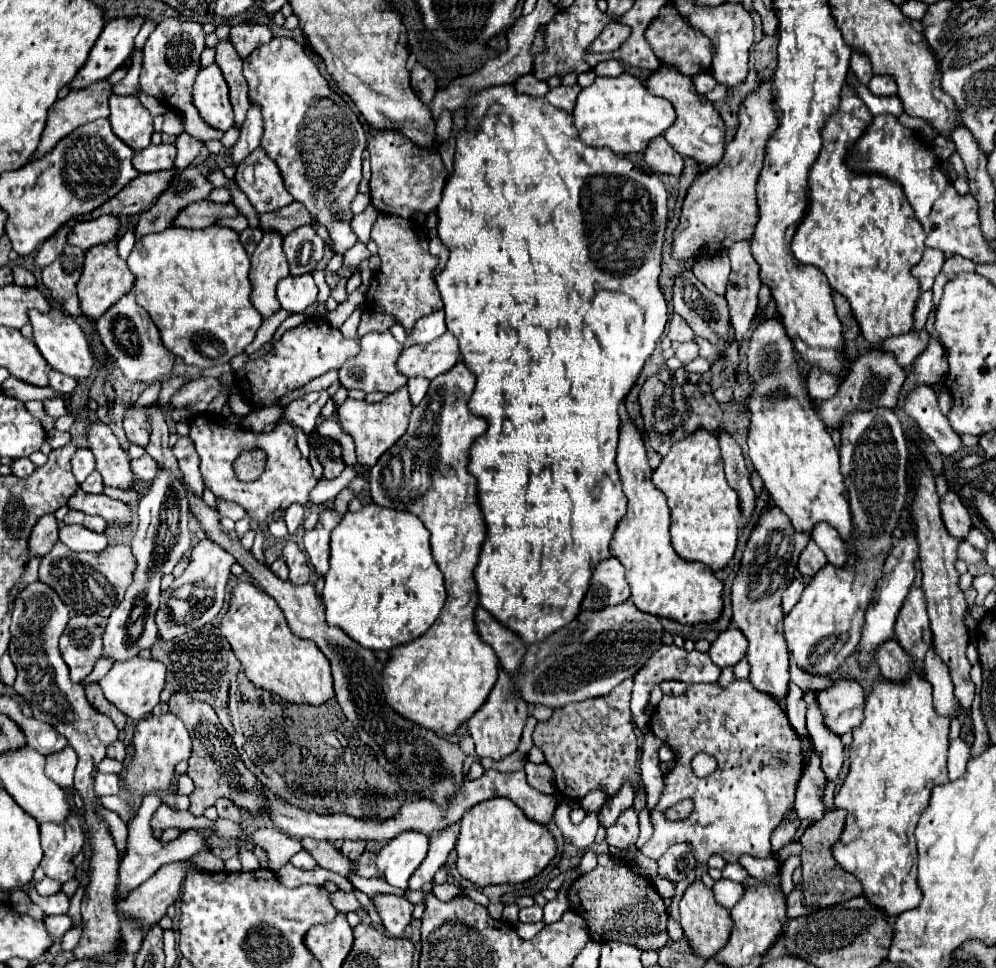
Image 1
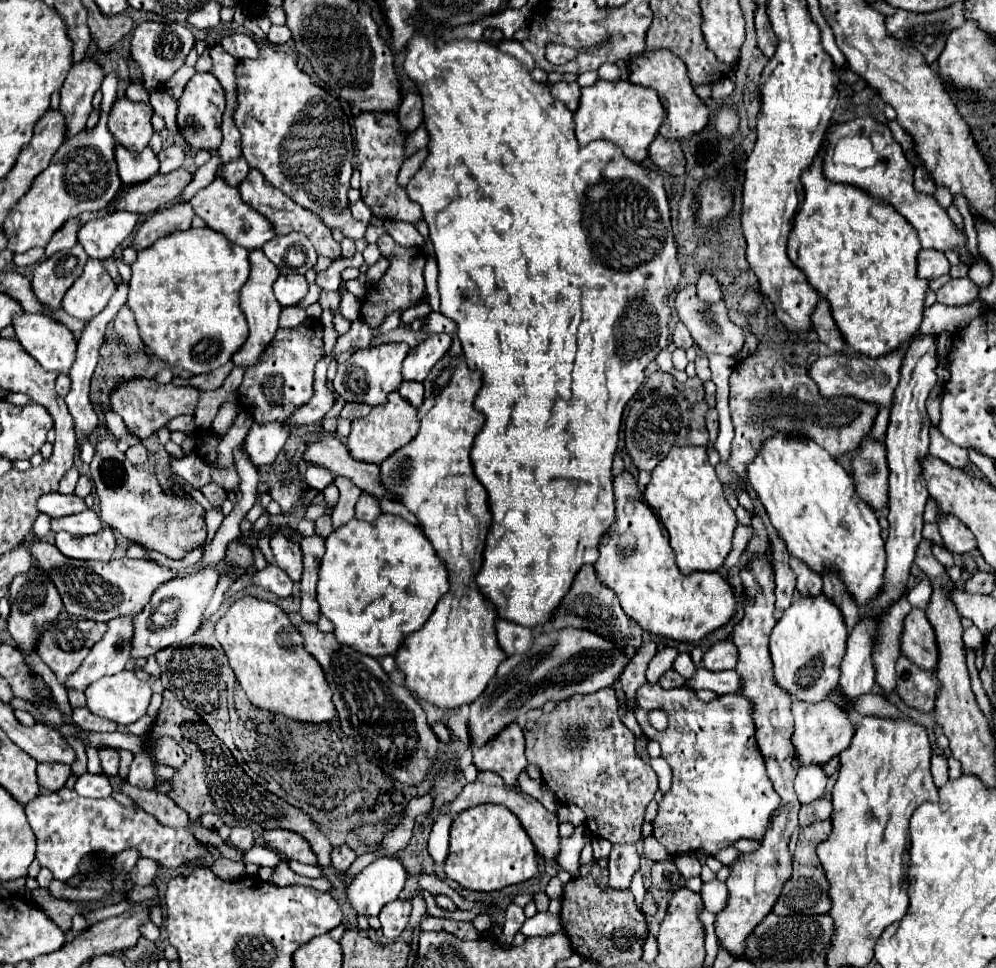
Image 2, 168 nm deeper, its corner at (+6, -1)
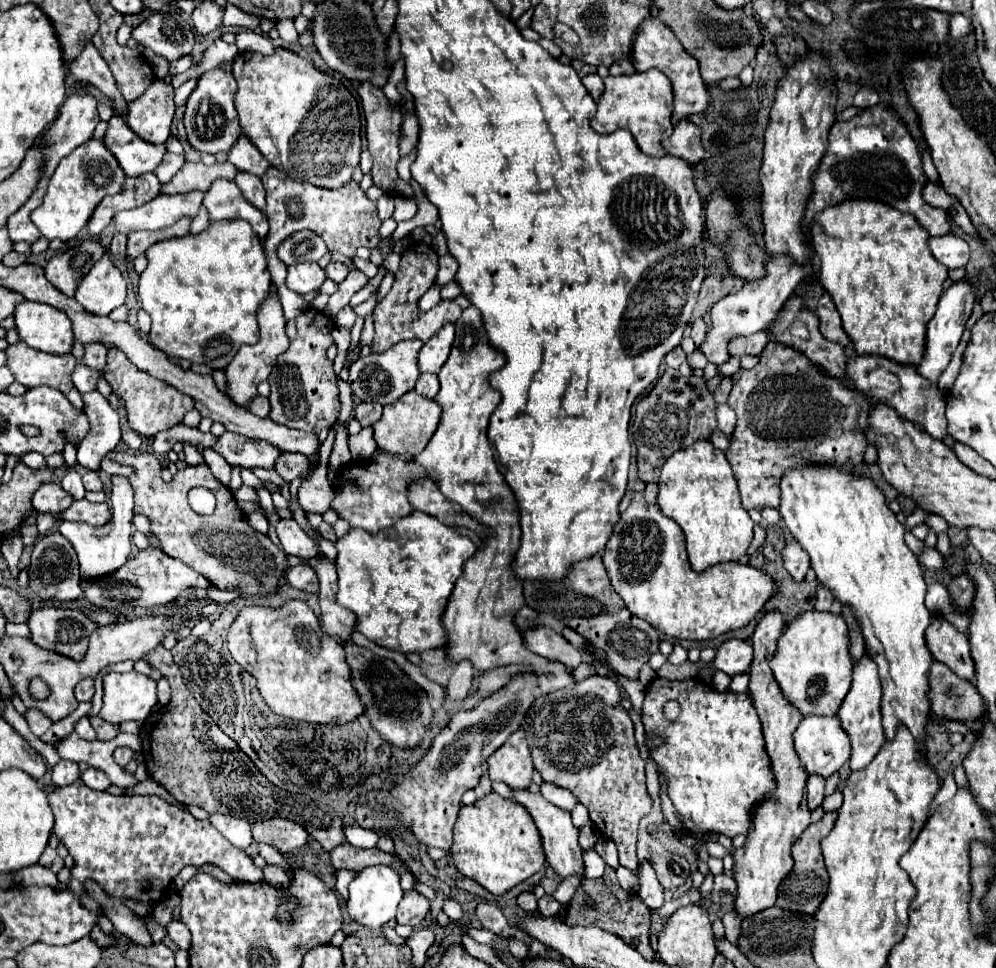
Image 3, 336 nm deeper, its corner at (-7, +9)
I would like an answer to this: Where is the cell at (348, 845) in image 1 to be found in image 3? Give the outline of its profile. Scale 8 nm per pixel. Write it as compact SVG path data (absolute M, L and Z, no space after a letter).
M341 844L337 848L331 850L331 866L335 870L353 870L353 872L361 872L367 866L375 866L375 864L387 864L391 866L395 862L395 858L391 854L381 852L379 848L371 848L371 850L363 850L363 848L355 848L351 844Z

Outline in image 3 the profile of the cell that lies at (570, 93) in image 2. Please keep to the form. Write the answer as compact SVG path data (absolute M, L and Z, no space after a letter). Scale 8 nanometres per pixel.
M587 74L587 76L583 78L583 86L587 88L587 92L591 94L593 100L599 100L601 94L603 94L603 90L605 90L603 80L601 80L597 74Z

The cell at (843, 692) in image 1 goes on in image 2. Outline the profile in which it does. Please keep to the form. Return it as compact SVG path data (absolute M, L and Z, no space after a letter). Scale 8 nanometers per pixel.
M794 702L792 704L792 714L794 714L794 734L792 734L792 744L796 748L796 754L804 764L808 762L826 762L832 756L840 754L846 746L850 746L850 740L854 736L854 722L850 712L842 706L836 706L832 702L818 702L818 704L808 704L808 702Z

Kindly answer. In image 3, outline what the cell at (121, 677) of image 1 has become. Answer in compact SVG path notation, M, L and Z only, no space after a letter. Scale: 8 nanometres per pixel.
M109 672L103 678L103 708L99 716L105 722L121 724L127 720L145 722L157 706L157 682L139 672Z

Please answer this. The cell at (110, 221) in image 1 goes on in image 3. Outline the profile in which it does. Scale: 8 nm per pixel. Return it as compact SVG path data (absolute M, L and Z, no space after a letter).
M203 192L189 194L161 194L145 206L123 210L115 216L115 226L119 232L129 234L133 230L159 230L173 226L179 218L195 218L203 202Z

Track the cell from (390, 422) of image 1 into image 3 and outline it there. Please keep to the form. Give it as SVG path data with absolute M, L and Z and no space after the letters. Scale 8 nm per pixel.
M415 390L407 392L407 396L403 396L401 400L397 400L395 404L383 408L383 416L379 422L373 424L375 430L375 442L381 450L391 452L391 454L403 454L403 456L411 456L415 458L417 454L421 454L425 450L425 446L429 444L431 436L437 430L441 418L441 406L435 400L423 398L419 396Z

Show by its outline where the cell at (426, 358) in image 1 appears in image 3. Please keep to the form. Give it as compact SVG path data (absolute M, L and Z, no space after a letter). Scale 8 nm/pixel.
M445 324L435 336L431 336L419 352L419 370L437 374L449 356L453 338L455 338L453 324Z

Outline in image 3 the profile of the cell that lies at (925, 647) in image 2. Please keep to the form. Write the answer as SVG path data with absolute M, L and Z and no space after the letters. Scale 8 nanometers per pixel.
M933 618L927 628L927 646L937 662L947 664L959 678L975 680L975 662L969 652L967 634L959 632L953 624Z

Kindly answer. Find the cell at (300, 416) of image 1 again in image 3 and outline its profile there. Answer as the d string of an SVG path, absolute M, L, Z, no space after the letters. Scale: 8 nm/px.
M233 432L221 434L215 446L211 448L219 452L239 472L243 468L273 468L279 456L279 450L273 444L265 440L253 440L241 434L233 434Z

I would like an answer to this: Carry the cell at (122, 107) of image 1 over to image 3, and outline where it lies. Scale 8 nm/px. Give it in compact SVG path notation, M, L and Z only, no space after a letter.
M155 80L139 100L129 104L127 124L145 142L165 144L171 136L171 122L175 114L173 86Z

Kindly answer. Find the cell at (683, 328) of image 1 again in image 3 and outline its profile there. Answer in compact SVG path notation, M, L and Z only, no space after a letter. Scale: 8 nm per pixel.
M697 318L691 328L693 328L693 330L691 330L691 338L695 340L695 344L701 344L701 340L703 340L705 334L707 334L707 324L705 324L705 320L703 320L703 318Z

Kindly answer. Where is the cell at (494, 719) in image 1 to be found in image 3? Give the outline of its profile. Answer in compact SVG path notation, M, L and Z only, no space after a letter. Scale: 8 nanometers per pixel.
M517 730L507 738L507 744L487 760L493 782L505 782L511 788L529 788L533 778L533 764L525 740L525 732Z

